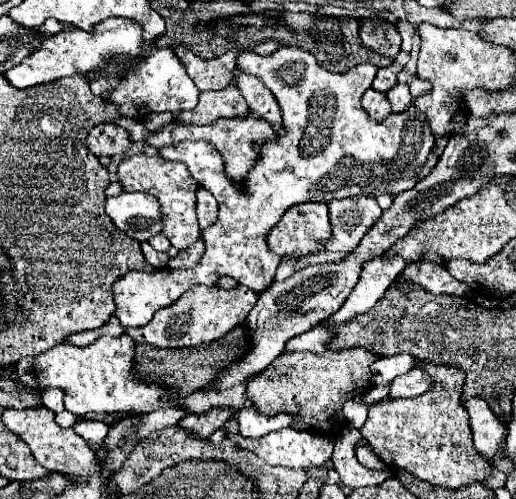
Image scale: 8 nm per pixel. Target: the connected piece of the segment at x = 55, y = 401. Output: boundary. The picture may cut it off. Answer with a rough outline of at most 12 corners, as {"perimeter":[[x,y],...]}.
{"perimeter":[[47,388],[41,400],[51,412],[63,412],[63,390]]}

